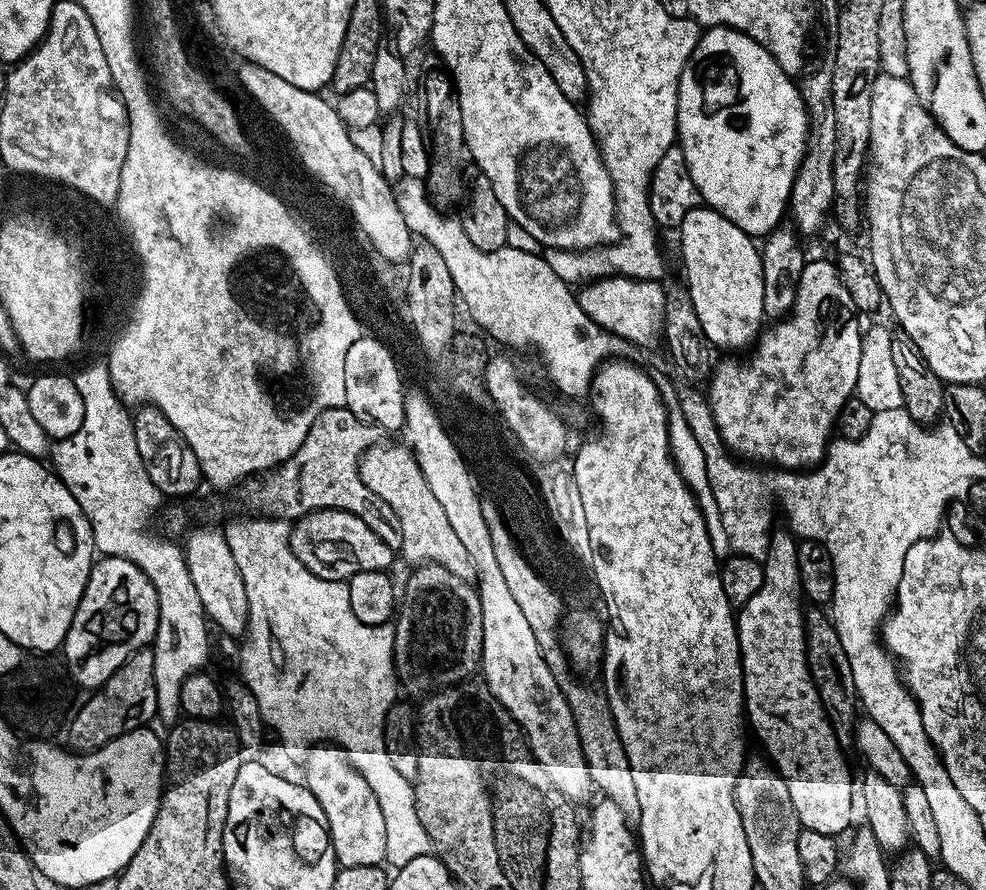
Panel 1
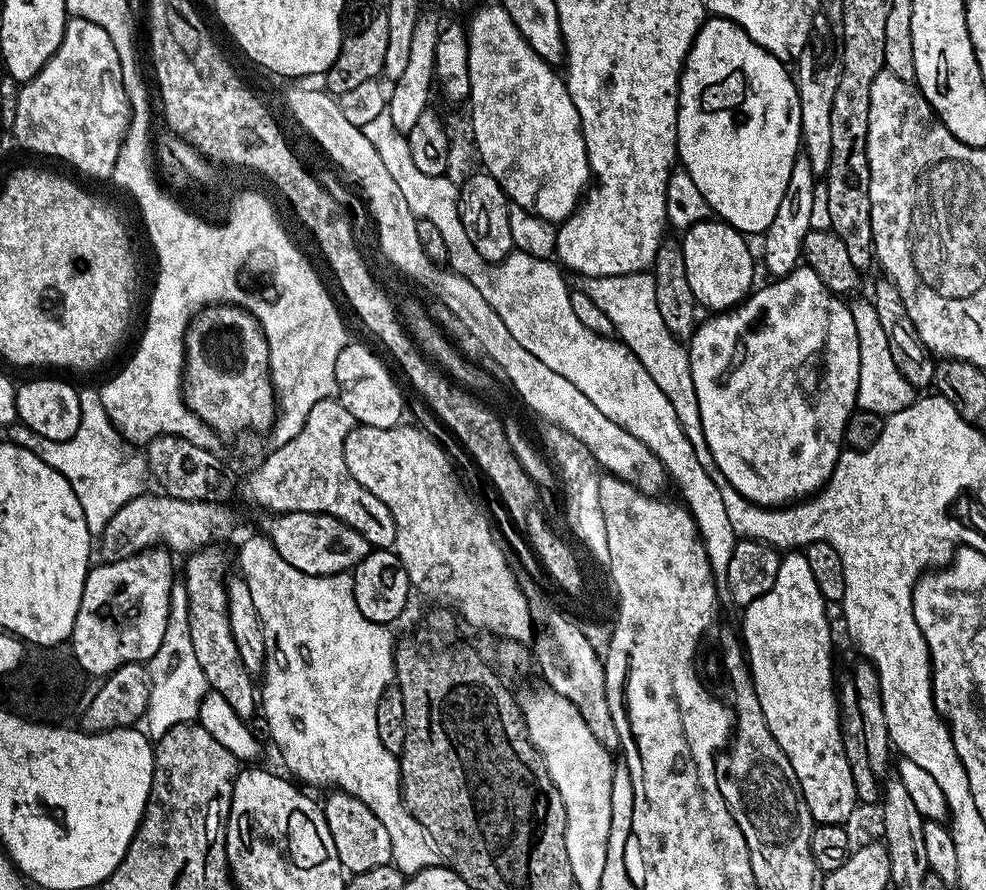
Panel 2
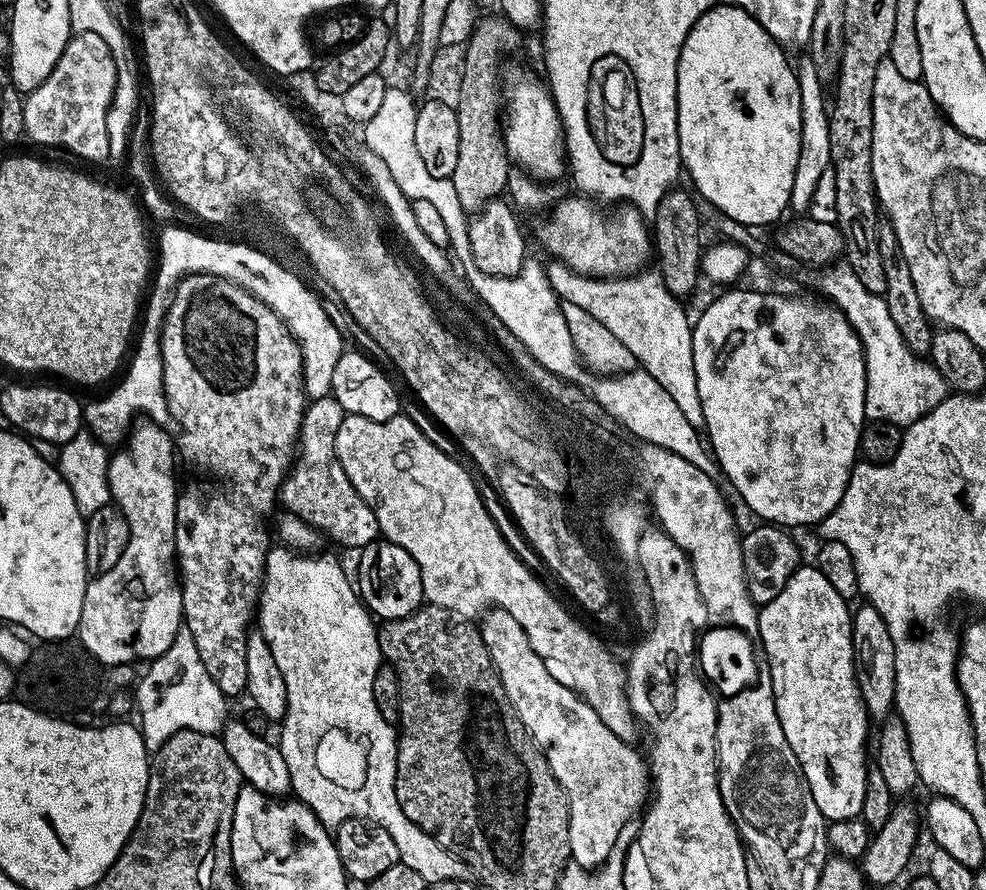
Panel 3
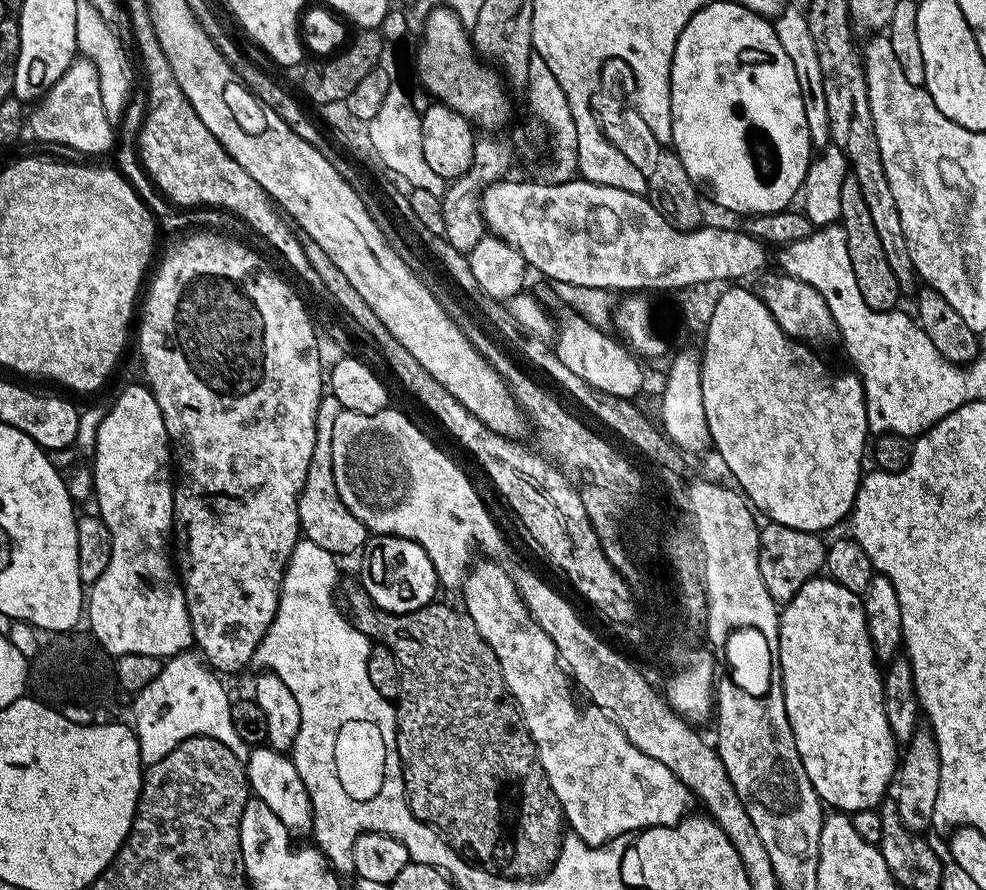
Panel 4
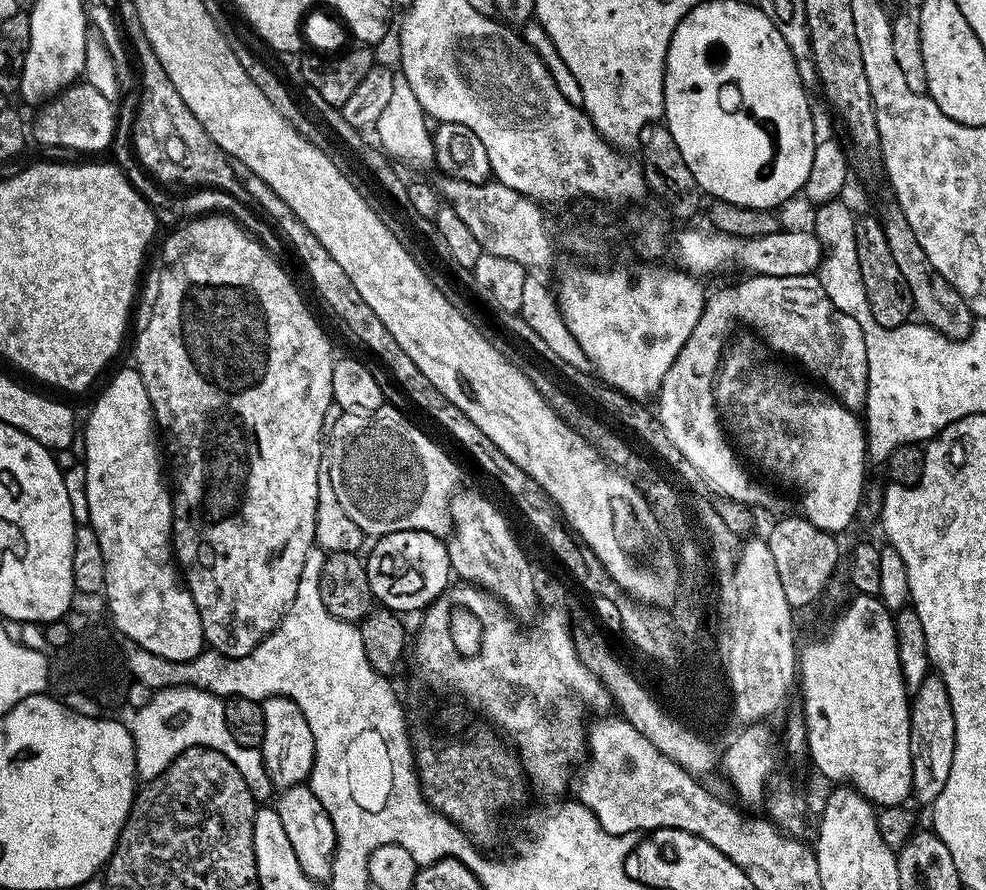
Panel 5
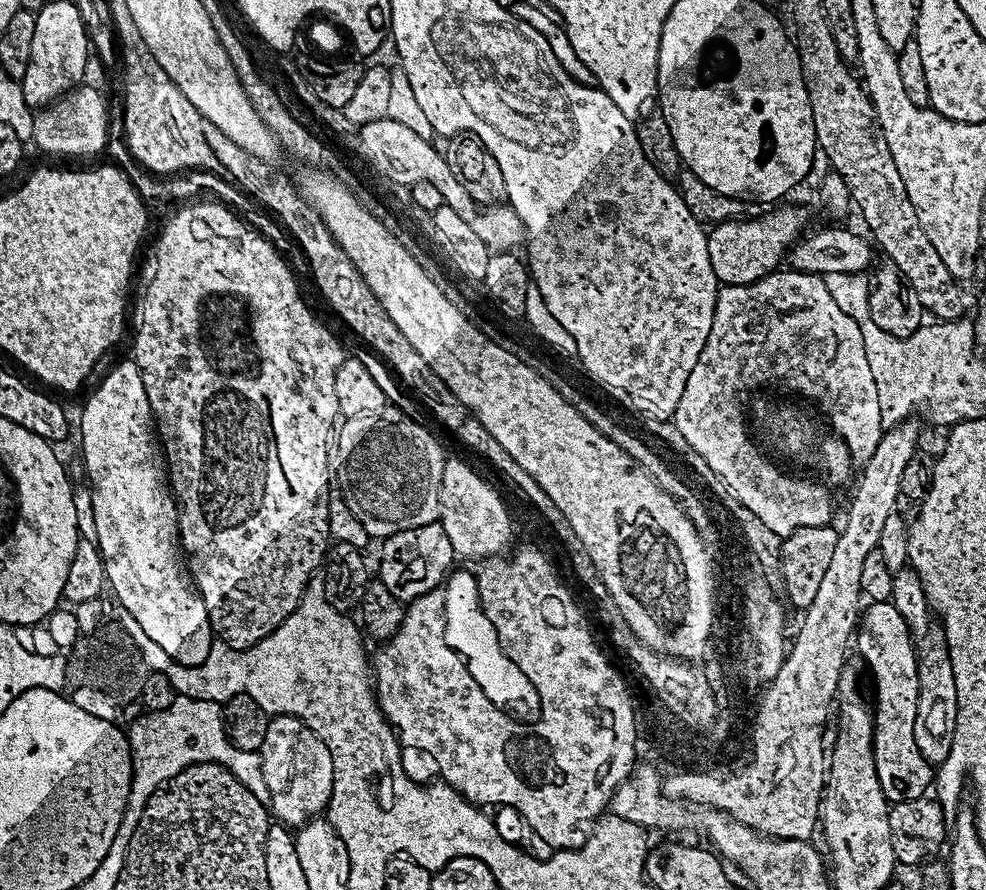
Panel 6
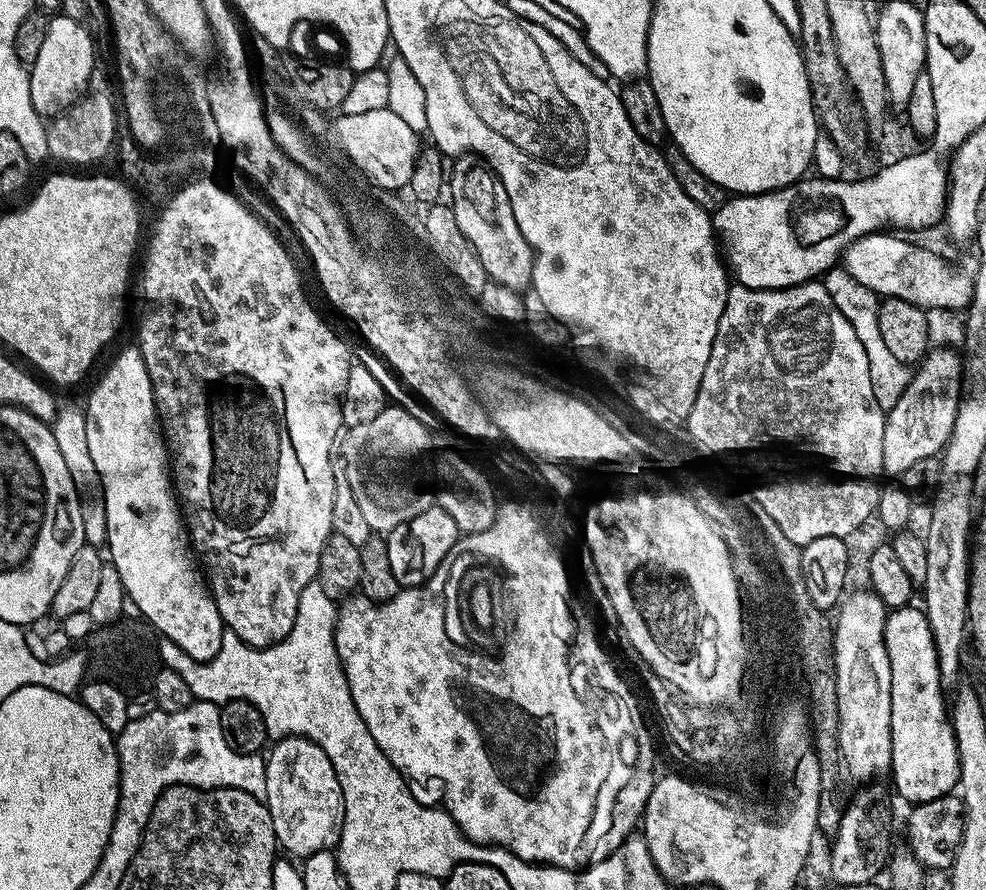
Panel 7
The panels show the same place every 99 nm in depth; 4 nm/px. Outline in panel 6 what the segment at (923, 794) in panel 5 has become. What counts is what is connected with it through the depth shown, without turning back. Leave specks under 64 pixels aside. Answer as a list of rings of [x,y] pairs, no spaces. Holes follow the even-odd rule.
[[[933,631],[923,641],[918,659],[916,741],[922,758],[926,758],[928,764],[939,766],[952,749],[958,718],[958,686],[954,684],[954,662],[948,652],[948,642],[944,639],[943,631]]]

